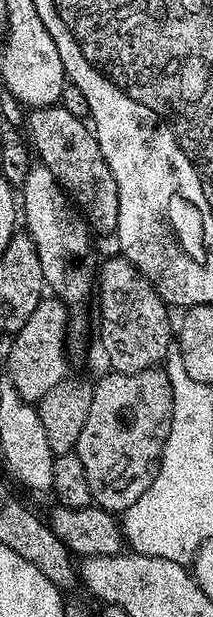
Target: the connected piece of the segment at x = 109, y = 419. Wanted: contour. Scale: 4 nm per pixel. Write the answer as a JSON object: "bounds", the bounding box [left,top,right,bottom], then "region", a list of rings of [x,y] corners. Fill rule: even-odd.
{"bounds":[74,367,173,515],"region":[[[153,367],[141,373],[108,371],[100,382],[97,380],[93,384],[90,415],[86,415],[86,427],[82,427],[82,435],[78,435],[74,452],[78,459],[82,459],[82,467],[86,467],[86,483],[90,483],[93,502],[99,508],[113,515],[123,514],[150,487],[156,478],[156,466],[170,435],[173,411],[170,379],[163,368]]]}

